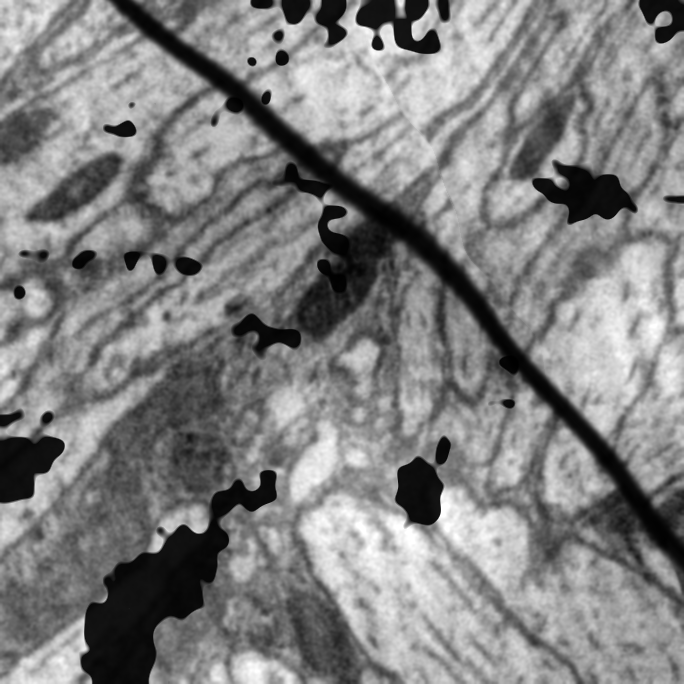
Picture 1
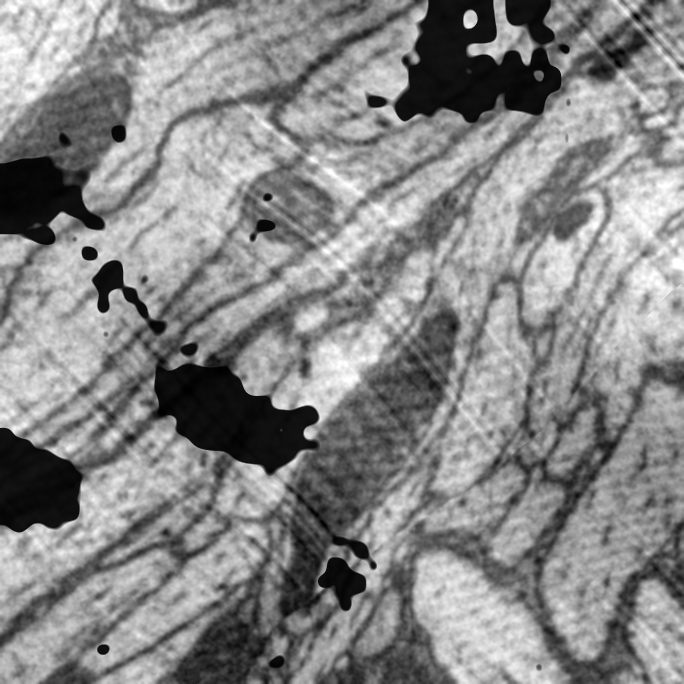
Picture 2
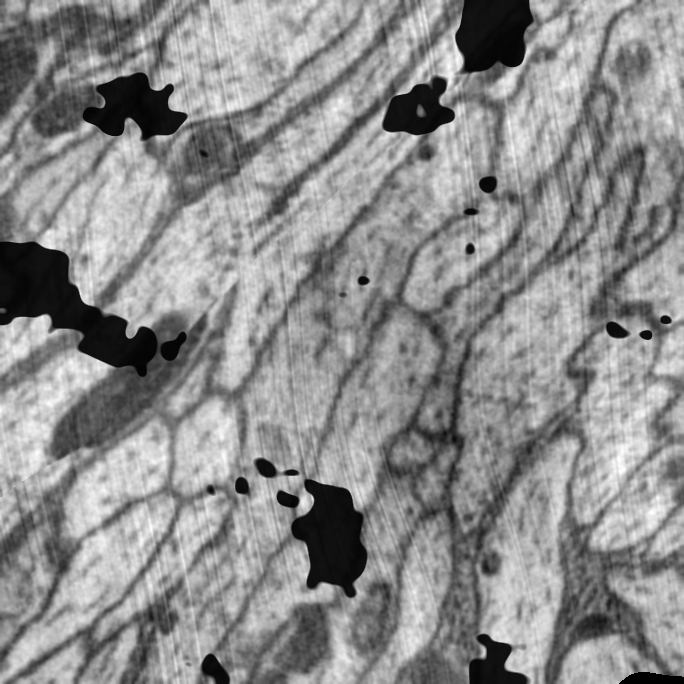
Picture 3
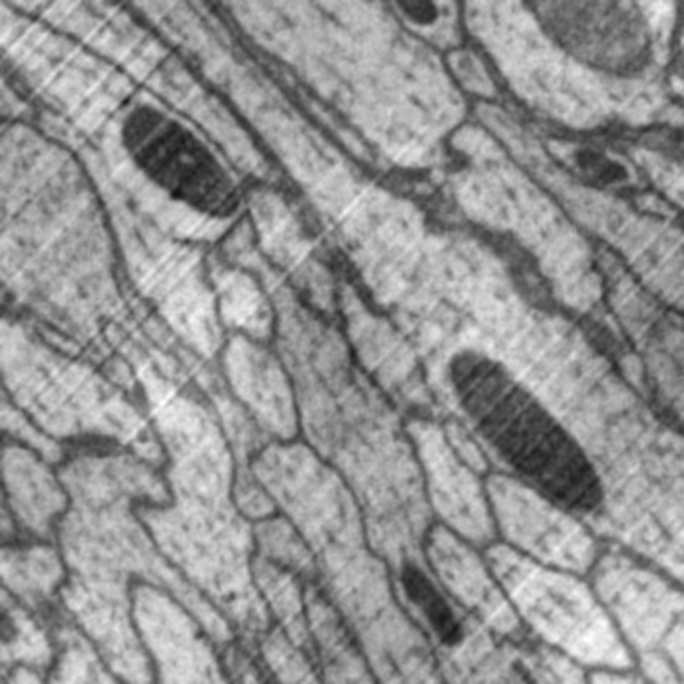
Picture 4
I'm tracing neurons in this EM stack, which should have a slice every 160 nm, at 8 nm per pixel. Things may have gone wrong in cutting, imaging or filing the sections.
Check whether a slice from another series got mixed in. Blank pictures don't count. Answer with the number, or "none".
none

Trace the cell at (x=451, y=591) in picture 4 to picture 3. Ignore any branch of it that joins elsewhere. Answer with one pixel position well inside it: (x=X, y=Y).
(x=199, y=522)

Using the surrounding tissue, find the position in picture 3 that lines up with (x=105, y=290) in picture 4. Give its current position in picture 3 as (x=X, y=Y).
(x=588, y=195)

